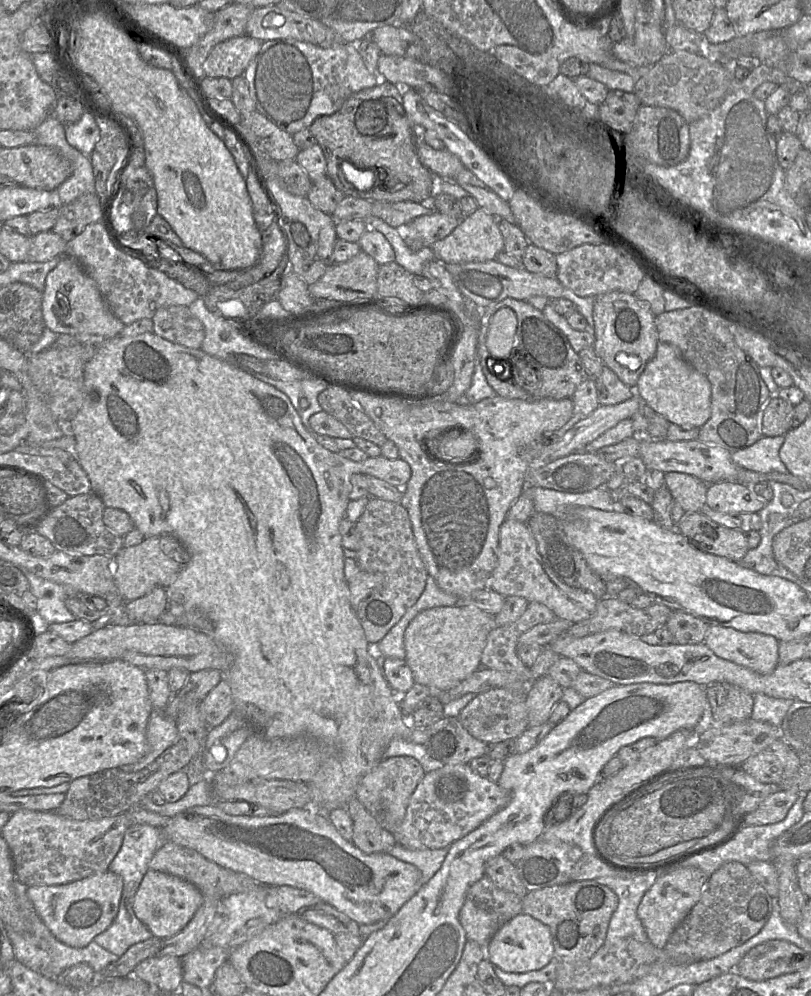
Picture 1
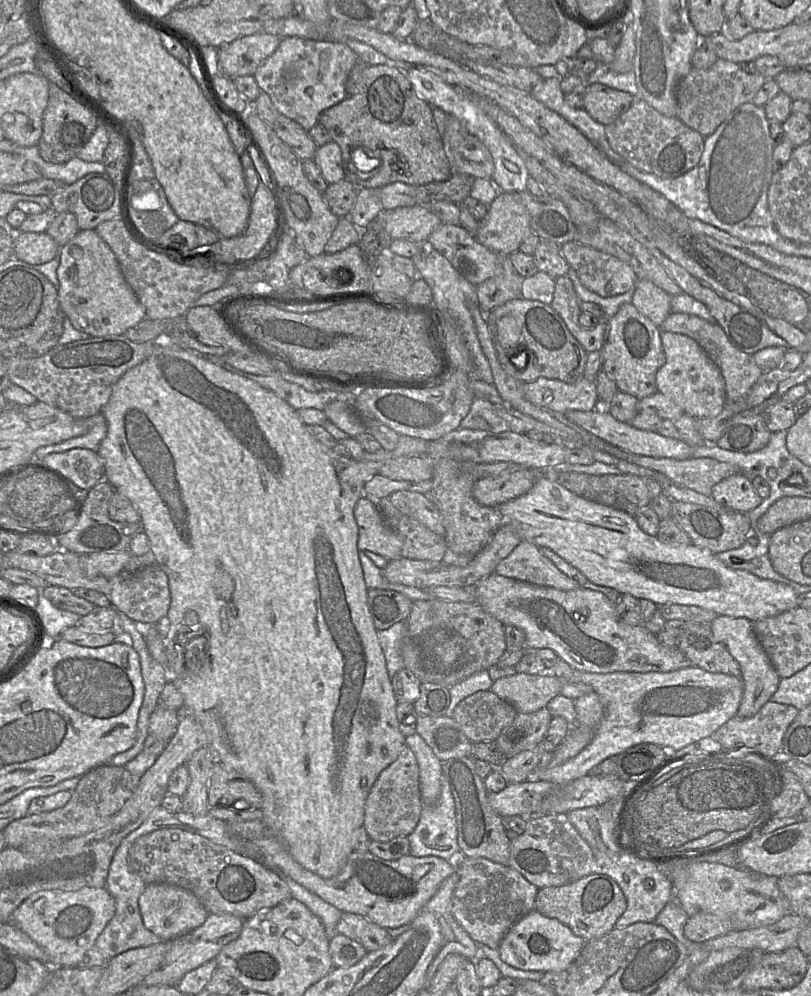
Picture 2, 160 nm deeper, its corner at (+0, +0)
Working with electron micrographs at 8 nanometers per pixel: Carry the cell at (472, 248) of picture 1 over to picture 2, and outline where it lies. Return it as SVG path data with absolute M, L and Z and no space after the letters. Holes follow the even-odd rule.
M499 192L484 219L479 221L474 237L499 256L509 256L532 233L530 215L520 193Z

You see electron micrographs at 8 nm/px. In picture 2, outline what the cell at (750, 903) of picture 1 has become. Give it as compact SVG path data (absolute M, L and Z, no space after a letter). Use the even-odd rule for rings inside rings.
M697 913L688 917L684 926L684 935L687 939L703 943L707 940L728 933L728 922L710 913Z

